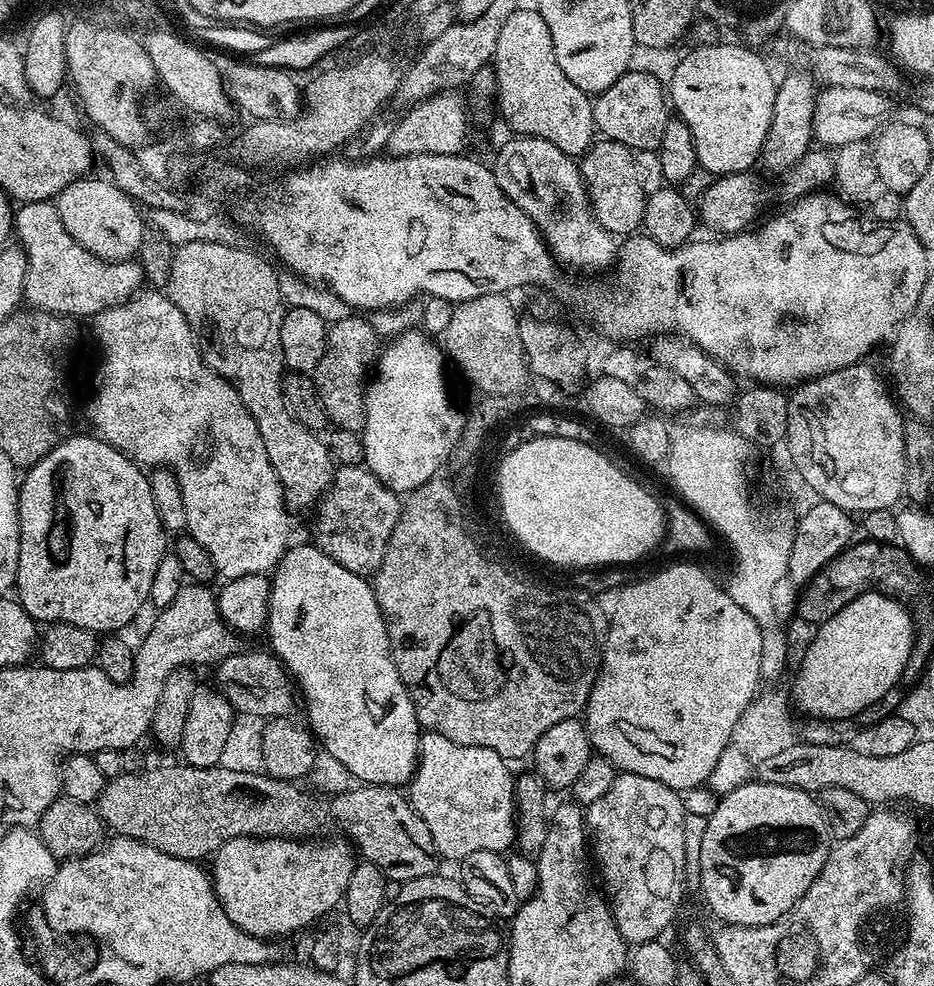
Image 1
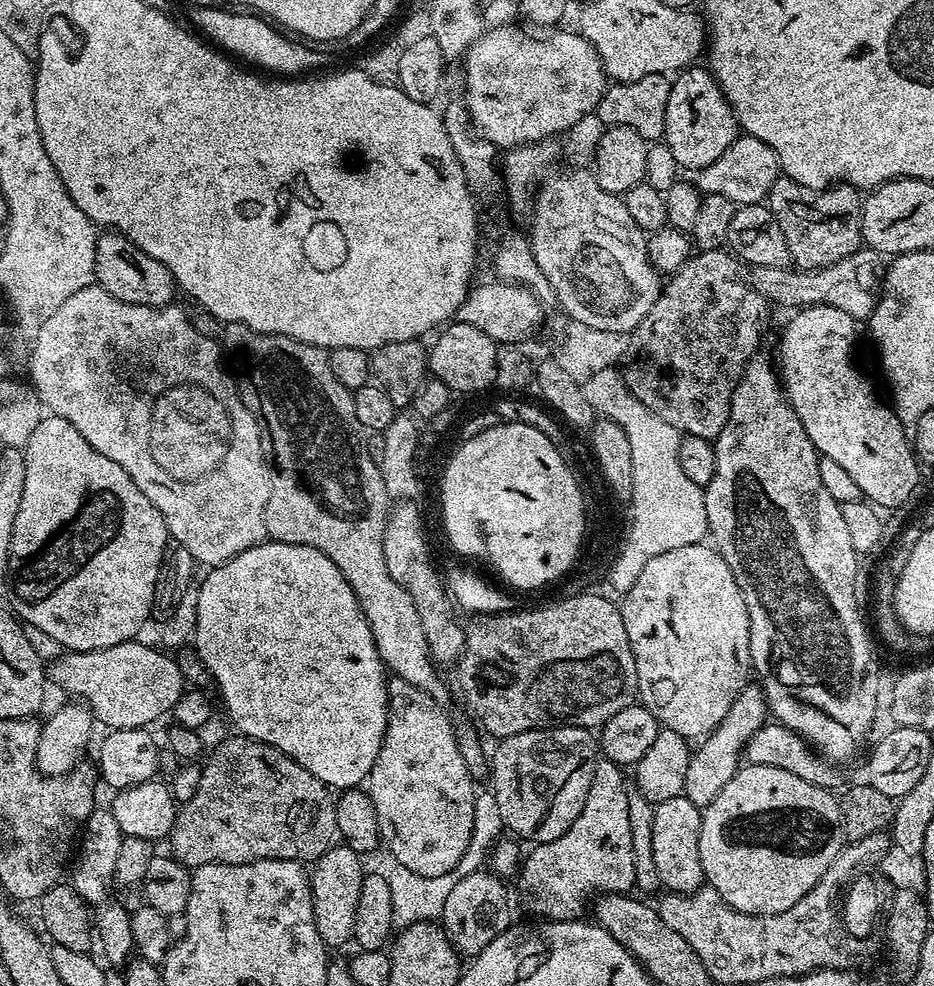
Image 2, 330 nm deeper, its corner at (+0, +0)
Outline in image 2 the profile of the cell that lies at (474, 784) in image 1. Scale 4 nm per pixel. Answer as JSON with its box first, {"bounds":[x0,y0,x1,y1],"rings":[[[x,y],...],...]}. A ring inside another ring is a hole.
{"bounds":[366,678,478,878],"rings":[[[395,678],[389,679],[388,681],[388,721],[386,722],[386,734],[384,735],[384,741],[382,746],[378,750],[378,758],[374,762],[372,772],[369,774],[366,781],[366,791],[371,796],[374,802],[374,810],[378,814],[378,826],[380,827],[380,839],[383,847],[389,848],[392,851],[392,856],[399,867],[405,868],[406,870],[414,870],[414,874],[422,874],[426,878],[438,878],[438,874],[446,874],[450,870],[454,870],[458,866],[458,862],[462,858],[462,854],[466,854],[466,846],[470,846],[470,834],[474,830],[474,802],[476,801],[476,793],[478,791],[477,785],[474,786],[474,777],[466,770],[466,762],[462,762],[462,754],[458,754],[458,742],[456,741],[456,729],[454,727],[453,717],[448,717],[449,713],[442,706],[438,706],[438,702],[434,702],[434,698],[430,698],[430,694],[422,694],[422,690],[418,690],[418,686],[410,686],[410,682],[402,682]]]}

